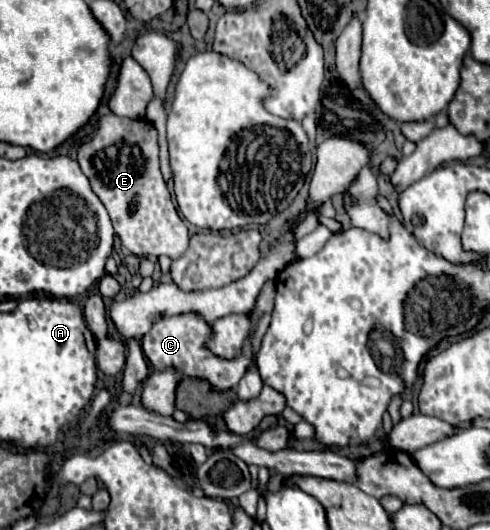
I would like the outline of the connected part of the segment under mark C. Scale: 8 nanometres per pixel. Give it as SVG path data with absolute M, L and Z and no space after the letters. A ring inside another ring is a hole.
M187 312L187 314L177 314L177 316L165 316L157 324L153 324L153 328L141 338L141 348L155 370L171 368L183 376L207 380L213 390L225 392L225 390L233 390L239 384L239 380L247 374L247 368L253 362L253 354L255 354L251 346L253 332L255 330L249 332L249 338L245 340L239 356L221 358L207 348L207 340L213 334L213 326L203 316L195 312Z

